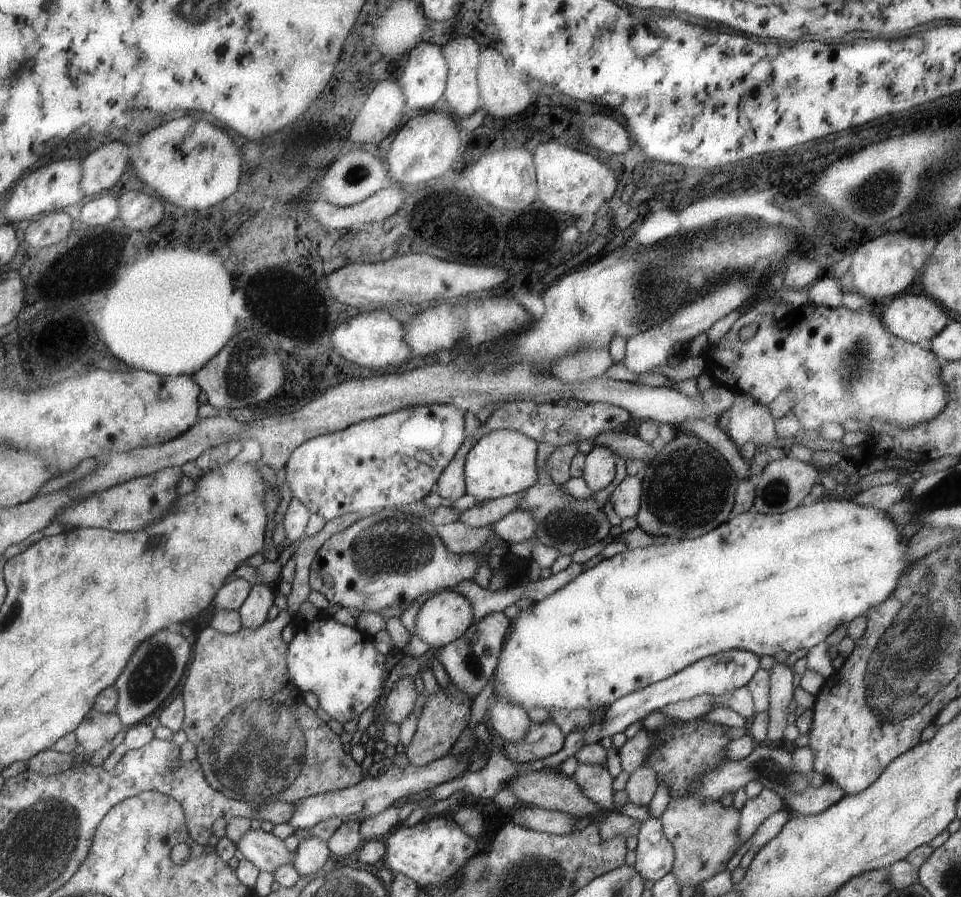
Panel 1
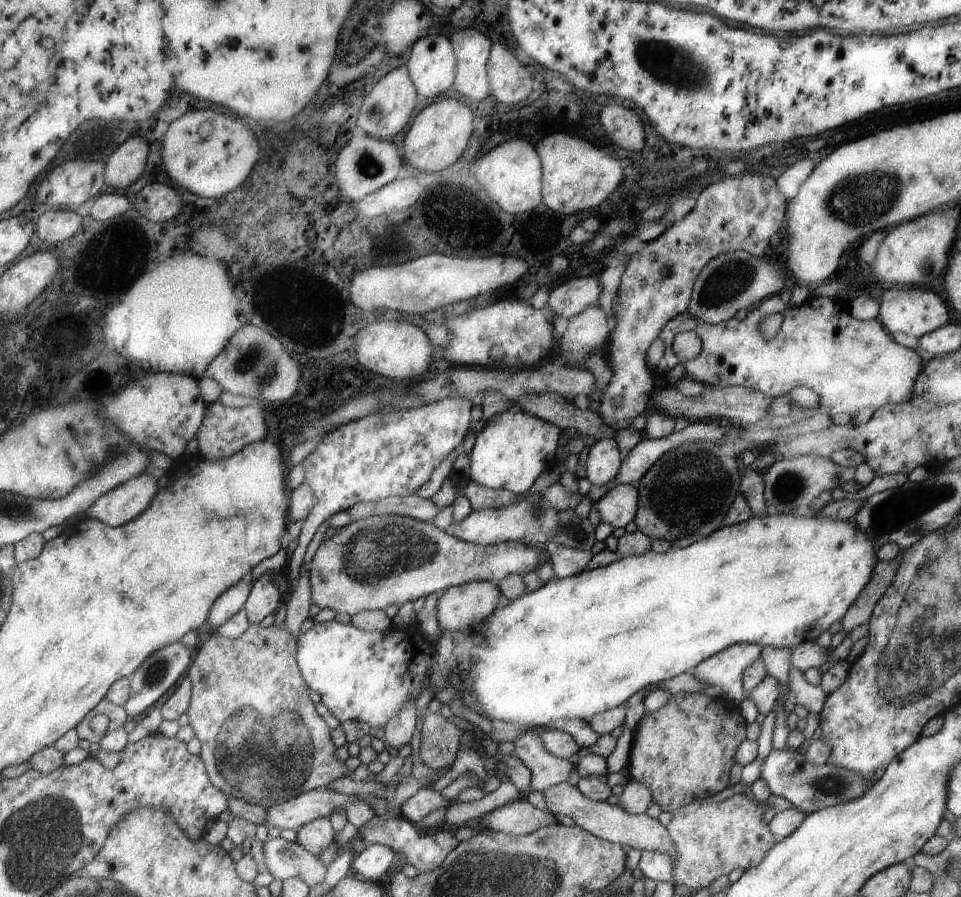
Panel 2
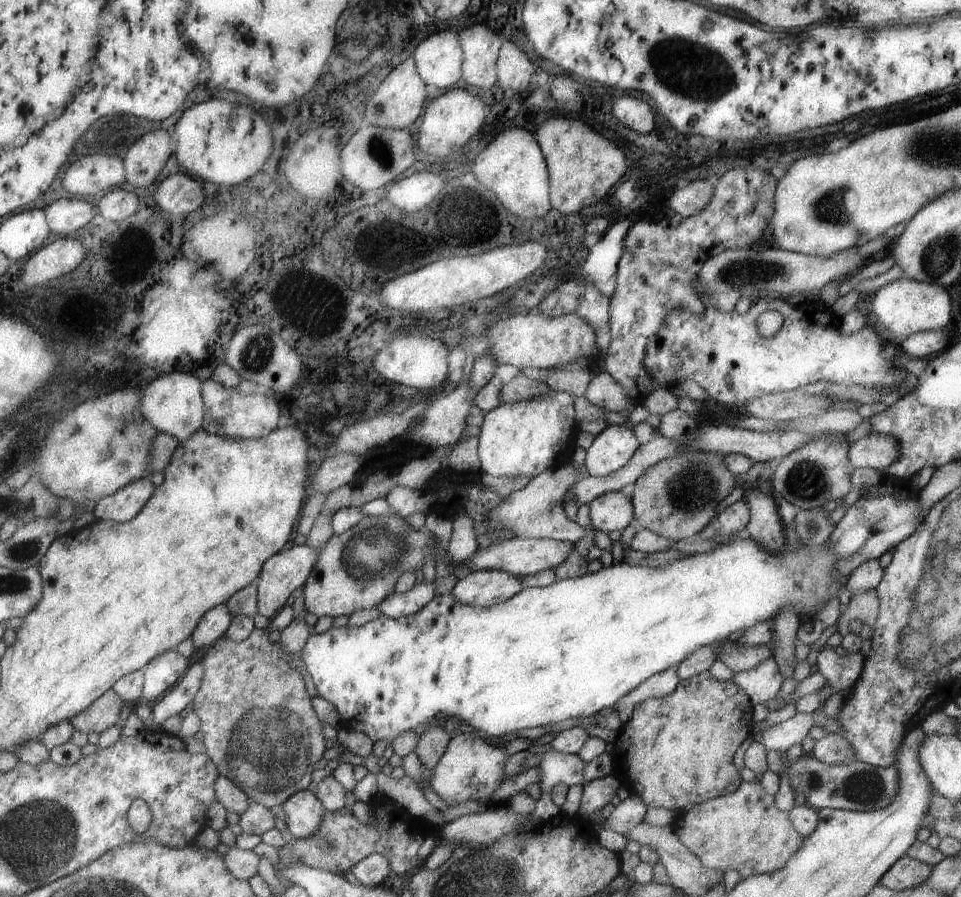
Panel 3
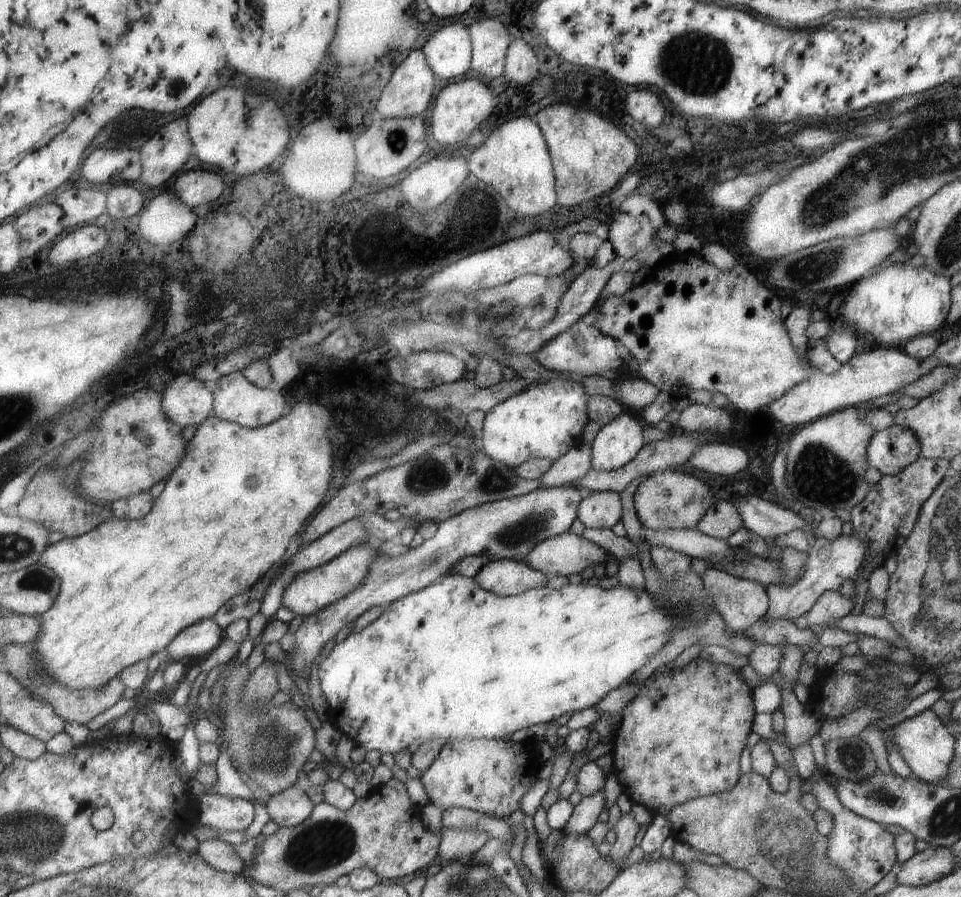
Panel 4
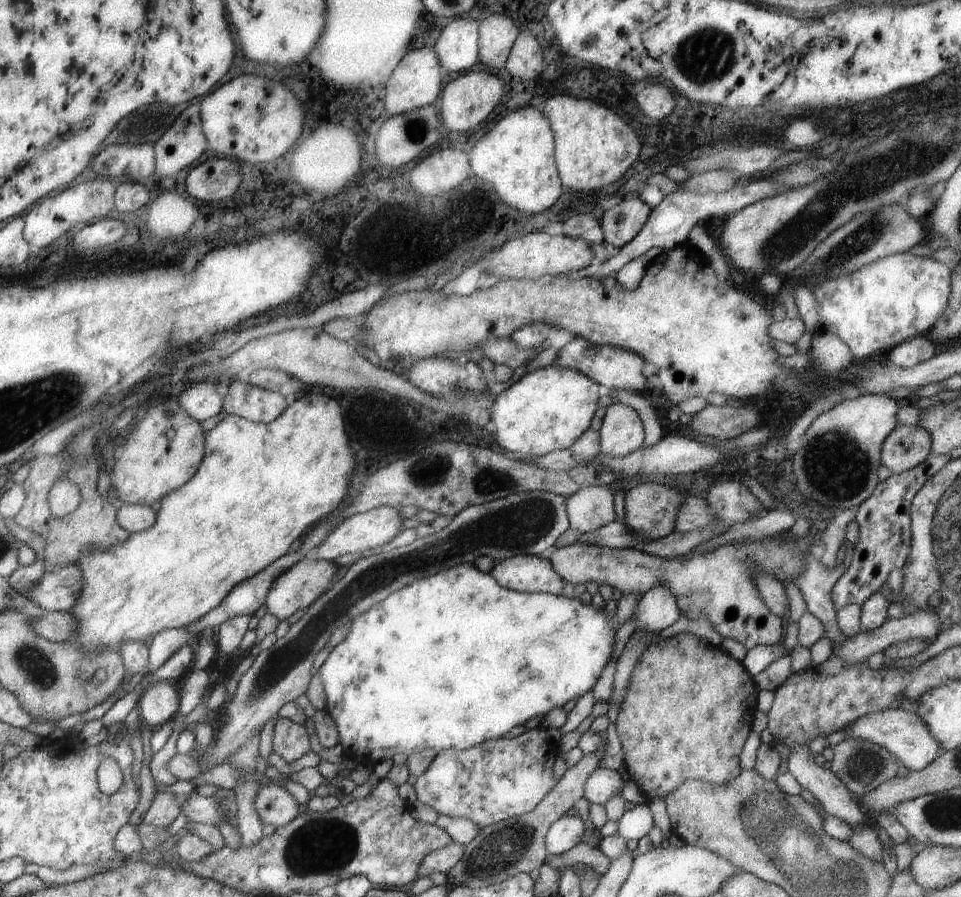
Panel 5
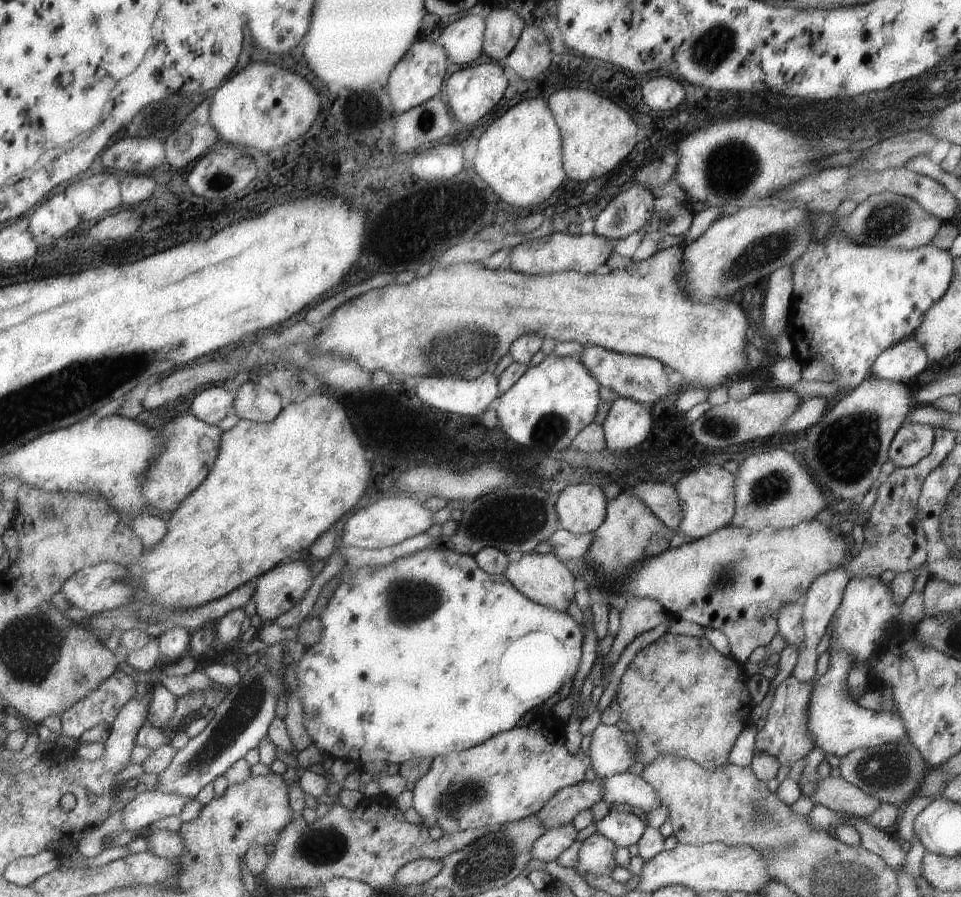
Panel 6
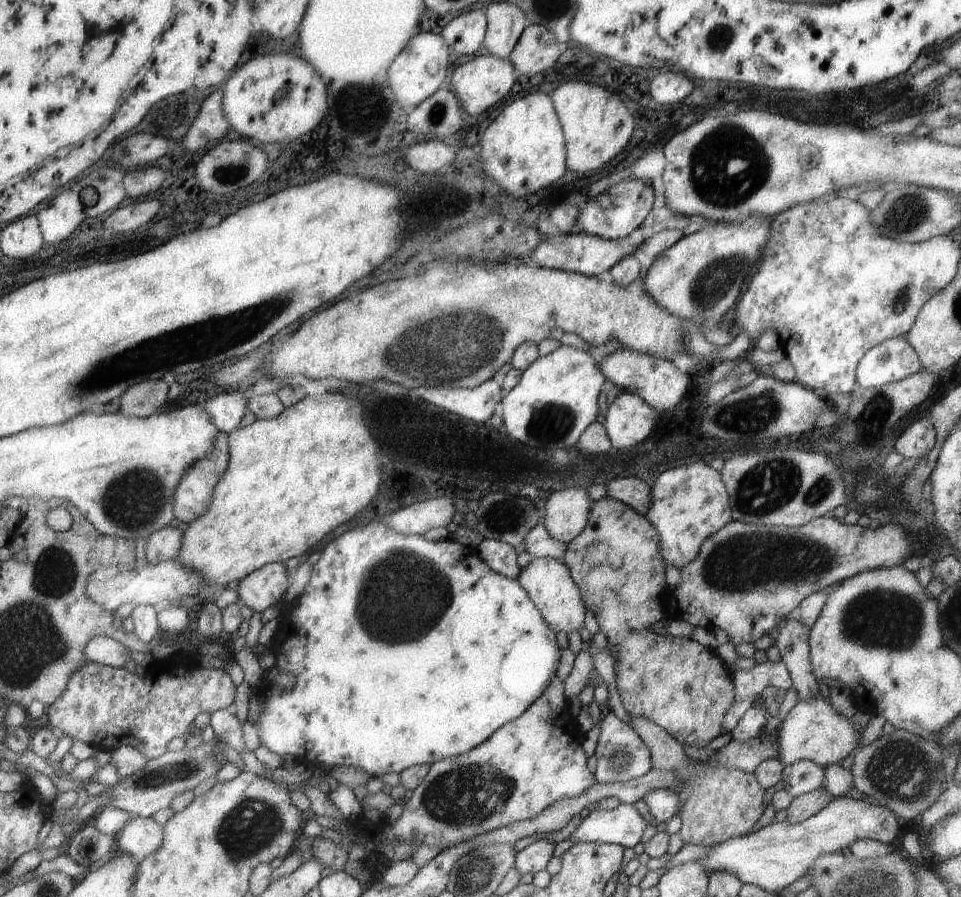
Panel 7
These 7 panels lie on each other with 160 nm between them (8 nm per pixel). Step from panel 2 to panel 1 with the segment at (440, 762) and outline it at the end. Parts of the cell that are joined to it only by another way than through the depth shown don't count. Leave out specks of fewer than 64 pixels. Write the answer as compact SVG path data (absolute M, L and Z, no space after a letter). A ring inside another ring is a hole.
M438 674L441 684L438 692L428 695L419 717L416 718L416 729L407 748L402 749L408 758L409 764L422 767L434 760L443 758L456 743L460 732L469 723L469 711L472 700L459 689L451 685L448 679Z

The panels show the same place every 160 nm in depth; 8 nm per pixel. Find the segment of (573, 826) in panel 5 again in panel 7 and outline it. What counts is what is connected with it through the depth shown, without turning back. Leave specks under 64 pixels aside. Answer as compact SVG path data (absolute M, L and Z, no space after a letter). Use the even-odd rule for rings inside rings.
M545 839L537 840L521 851L514 854L514 868L520 875L535 874L538 870L545 870L547 862L552 858L555 844Z

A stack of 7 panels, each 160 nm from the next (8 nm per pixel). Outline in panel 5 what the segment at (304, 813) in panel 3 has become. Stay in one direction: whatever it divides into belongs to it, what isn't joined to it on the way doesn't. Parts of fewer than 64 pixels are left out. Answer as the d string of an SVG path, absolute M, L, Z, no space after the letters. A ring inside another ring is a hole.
M271 783L257 789L253 799L253 810L263 824L282 827L299 814L301 807L285 788Z

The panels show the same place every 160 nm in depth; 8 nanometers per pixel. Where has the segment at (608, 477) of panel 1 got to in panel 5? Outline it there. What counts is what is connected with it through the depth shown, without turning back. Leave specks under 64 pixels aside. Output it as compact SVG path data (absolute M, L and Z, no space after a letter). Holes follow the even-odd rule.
M613 403L604 412L600 436L600 452L606 457L622 457L641 447L645 428L634 408Z

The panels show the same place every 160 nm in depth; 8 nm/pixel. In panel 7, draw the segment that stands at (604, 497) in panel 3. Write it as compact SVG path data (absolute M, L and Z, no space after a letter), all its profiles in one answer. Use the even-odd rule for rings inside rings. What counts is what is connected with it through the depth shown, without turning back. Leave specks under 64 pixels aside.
M572 487L553 491L545 497L542 525L553 540L566 544L583 530L592 503L585 492Z

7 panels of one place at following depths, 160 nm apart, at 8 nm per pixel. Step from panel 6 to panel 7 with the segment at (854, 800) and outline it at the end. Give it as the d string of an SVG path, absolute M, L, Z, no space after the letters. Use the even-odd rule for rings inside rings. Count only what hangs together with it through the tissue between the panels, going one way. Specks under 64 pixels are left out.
M824 786L793 797L786 808L786 816L783 822L789 825L801 822L821 810L831 799L833 799L832 796Z

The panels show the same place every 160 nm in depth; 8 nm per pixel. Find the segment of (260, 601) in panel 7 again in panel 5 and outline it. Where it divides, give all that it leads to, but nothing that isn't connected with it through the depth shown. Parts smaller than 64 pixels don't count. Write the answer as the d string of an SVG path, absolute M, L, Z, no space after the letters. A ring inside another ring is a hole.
M313 556L302 558L275 577L268 586L263 606L278 621L289 618L296 610L307 608L329 586L338 568L332 561L316 560Z

